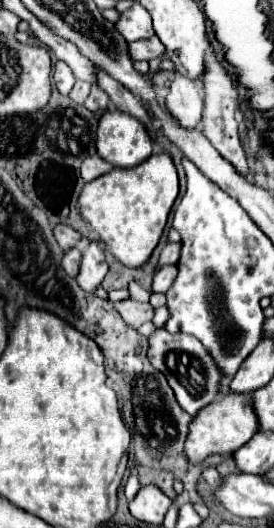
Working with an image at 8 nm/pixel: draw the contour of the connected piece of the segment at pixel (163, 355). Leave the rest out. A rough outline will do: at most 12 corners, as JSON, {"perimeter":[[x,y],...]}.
{"perimeter":[[156,329],[148,359],[192,417],[218,399],[220,371],[192,335]]}

